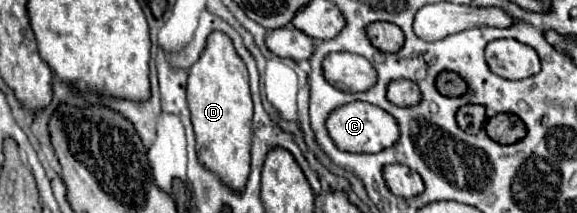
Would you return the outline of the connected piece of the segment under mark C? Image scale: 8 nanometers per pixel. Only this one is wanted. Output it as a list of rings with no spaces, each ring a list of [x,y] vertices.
[[[353,101],[349,105],[335,109],[327,119],[327,131],[341,151],[351,151],[351,153],[379,153],[381,149],[397,143],[397,139],[401,137],[401,131],[393,115],[383,111],[381,107],[363,101]]]

